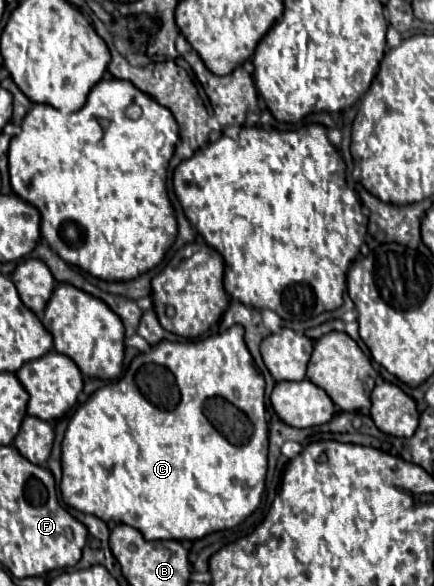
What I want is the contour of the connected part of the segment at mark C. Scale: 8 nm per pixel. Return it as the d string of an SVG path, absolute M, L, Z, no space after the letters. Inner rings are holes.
M232 326L230 330L190 342L168 342L152 346L150 352L138 354L126 374L100 390L96 390L86 404L82 404L72 416L64 442L62 442L62 500L80 512L94 514L104 522L118 522L136 528L146 540L198 540L212 532L228 530L244 522L260 504L268 466L268 424L264 408L264 376L258 372L254 358L246 350L242 326Z

